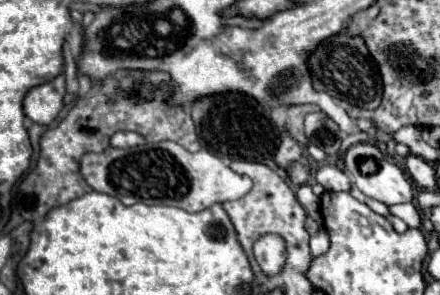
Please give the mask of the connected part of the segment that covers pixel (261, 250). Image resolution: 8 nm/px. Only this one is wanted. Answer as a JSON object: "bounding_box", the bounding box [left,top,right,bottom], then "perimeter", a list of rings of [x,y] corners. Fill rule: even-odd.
{"bounding_box":[254,237,286,273],"perimeter":[[[262,237],[254,245],[256,261],[264,273],[280,273],[286,261],[286,246],[282,237]]]}

